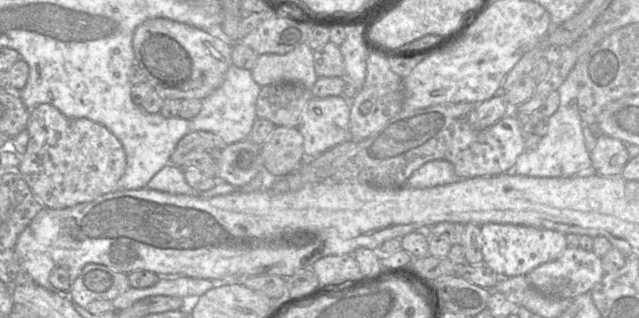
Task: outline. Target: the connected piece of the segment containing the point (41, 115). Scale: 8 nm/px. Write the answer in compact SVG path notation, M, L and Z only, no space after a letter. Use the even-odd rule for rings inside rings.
M41 104L30 110L26 130L29 133L29 142L26 152L21 156L20 164L17 168L20 176L26 181L35 197L45 208L63 209L81 203L94 201L100 196L117 191L117 183L126 169L126 153L119 139L110 132L104 125L86 118L68 118L51 104Z

